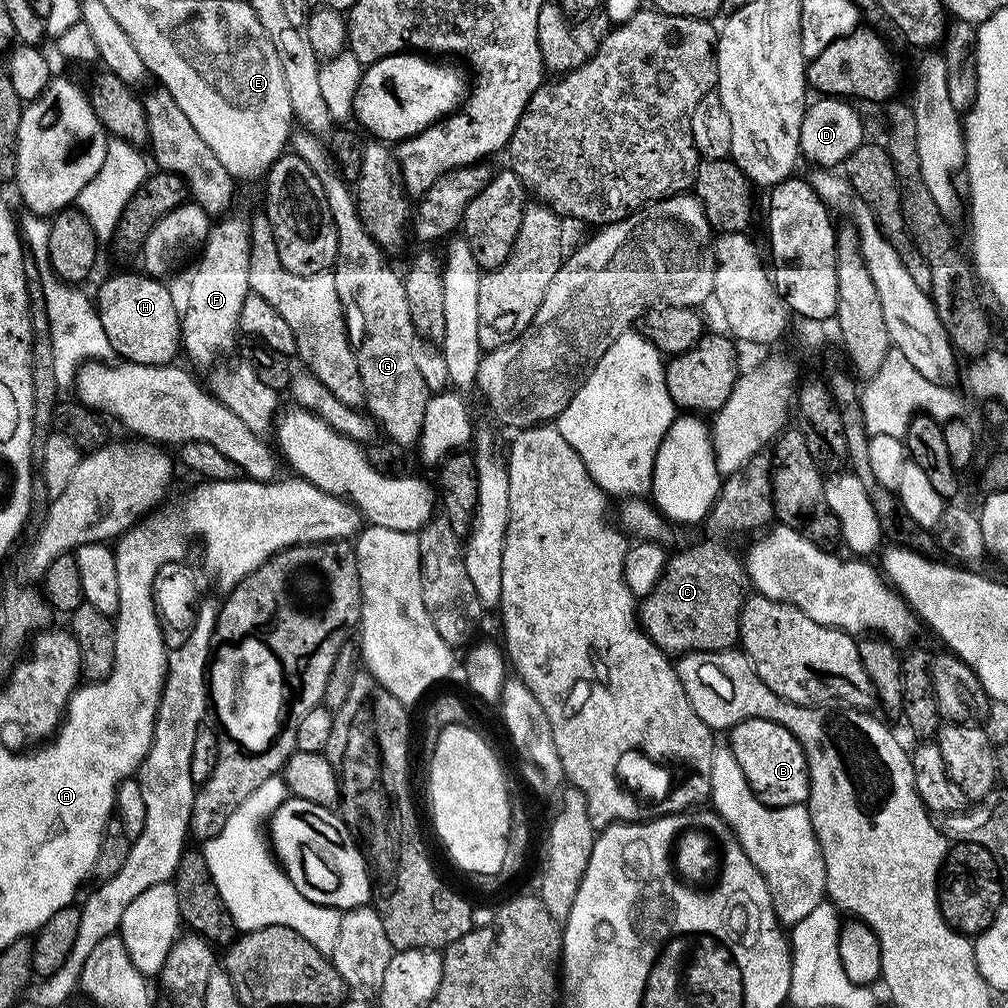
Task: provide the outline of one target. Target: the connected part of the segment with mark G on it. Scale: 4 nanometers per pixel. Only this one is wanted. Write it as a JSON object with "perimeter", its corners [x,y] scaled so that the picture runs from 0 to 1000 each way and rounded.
{"perimeter":[[[291,130],[289,150],[315,173],[327,212],[333,221],[335,248],[328,267],[331,284],[335,284],[335,298],[339,300],[345,338],[351,347],[355,371],[361,384],[361,401],[364,408],[397,444],[414,439],[423,415],[426,388],[415,367],[415,334],[411,315],[407,315],[407,300],[403,300],[403,284],[398,271],[385,263],[386,255],[375,245],[371,236],[359,224],[353,207],[353,196],[347,183],[331,166],[322,144],[316,143],[314,132]]]}

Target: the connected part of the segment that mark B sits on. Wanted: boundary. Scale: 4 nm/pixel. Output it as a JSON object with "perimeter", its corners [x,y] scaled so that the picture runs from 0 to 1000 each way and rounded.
{"perimeter":[[[744,712],[728,719],[721,730],[720,740],[728,752],[732,752],[732,760],[736,760],[736,768],[740,768],[744,784],[757,798],[763,802],[779,802],[801,795],[804,772],[800,748],[792,732],[788,732],[780,720],[760,712]]]}

